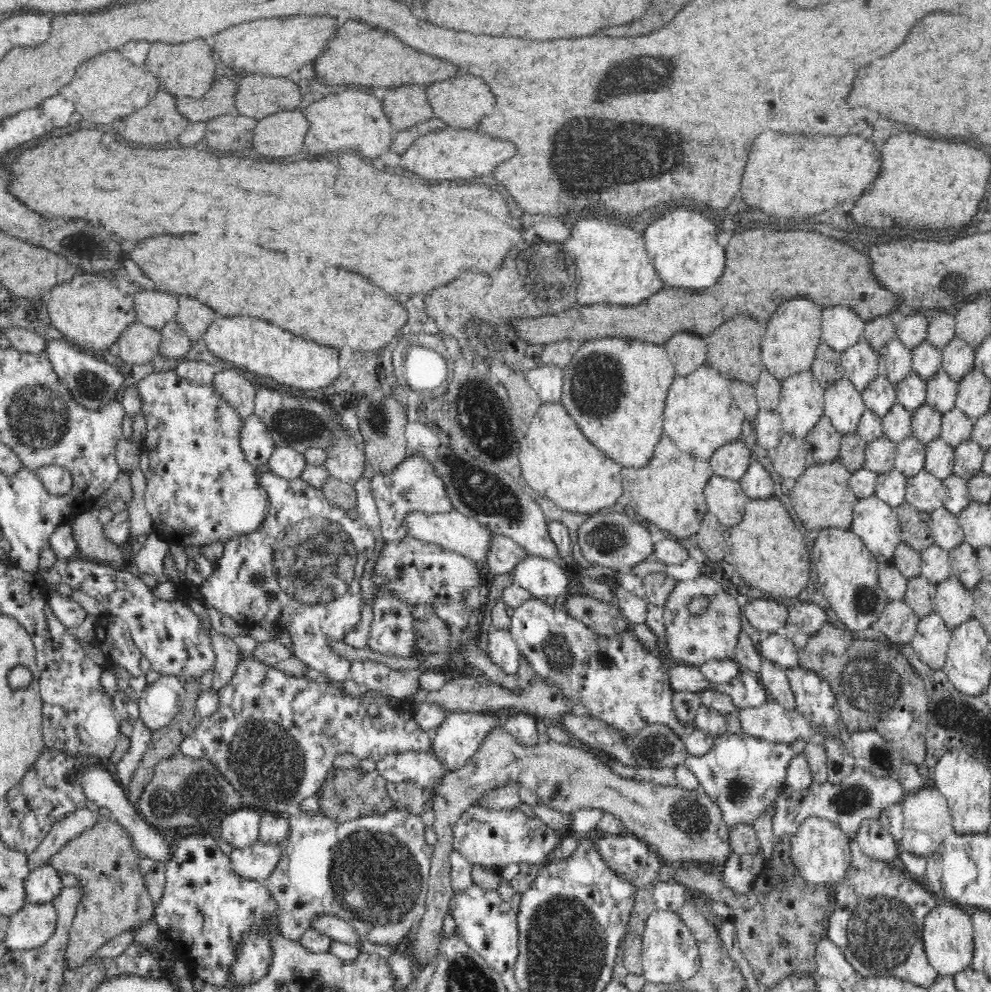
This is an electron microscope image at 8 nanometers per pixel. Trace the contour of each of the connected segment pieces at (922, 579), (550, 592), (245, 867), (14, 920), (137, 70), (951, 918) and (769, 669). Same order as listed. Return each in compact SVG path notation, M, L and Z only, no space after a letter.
M922 574L909 578L903 599L912 607L918 618L923 617L935 610L936 585Z
M529 555L510 575L513 581L529 590L531 596L537 599L545 600L548 596L566 598L570 594L566 565L557 561Z
M286 839L277 843L260 840L244 848L232 849L233 870L251 880L266 881L280 863Z
M52 903L24 905L13 914L5 937L8 950L35 949L52 938L57 915Z
M108 49L98 56L89 57L75 70L72 80L59 90L59 94L72 101L76 112L94 114L96 120L116 120L138 108L145 107L161 93L158 77L127 59L122 52Z
M940 901L924 916L923 945L929 963L942 976L954 976L971 966L973 957L973 923L968 909Z
M761 656L762 668L758 676L759 683L766 689L770 699L777 700L784 708L795 708L795 696L786 675L787 670L780 668L776 662Z

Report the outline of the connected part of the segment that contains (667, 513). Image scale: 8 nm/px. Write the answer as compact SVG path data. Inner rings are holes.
M664 434L644 468L621 469L623 494L629 500L627 508L636 512L637 518L645 524L655 525L665 535L672 534L676 540L694 539L707 511L703 490L713 473L710 462L698 458L680 460L680 450L676 448L674 440Z

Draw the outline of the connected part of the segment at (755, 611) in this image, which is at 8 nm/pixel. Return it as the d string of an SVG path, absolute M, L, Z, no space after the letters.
M754 598L744 605L748 622L759 632L776 633L787 623L788 609L782 599Z

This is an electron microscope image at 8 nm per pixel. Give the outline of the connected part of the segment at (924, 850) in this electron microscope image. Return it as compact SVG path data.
M928 785L917 791L906 793L900 800L903 812L903 837L899 841L902 850L920 856L934 855L946 837L953 834L952 815L944 795Z

